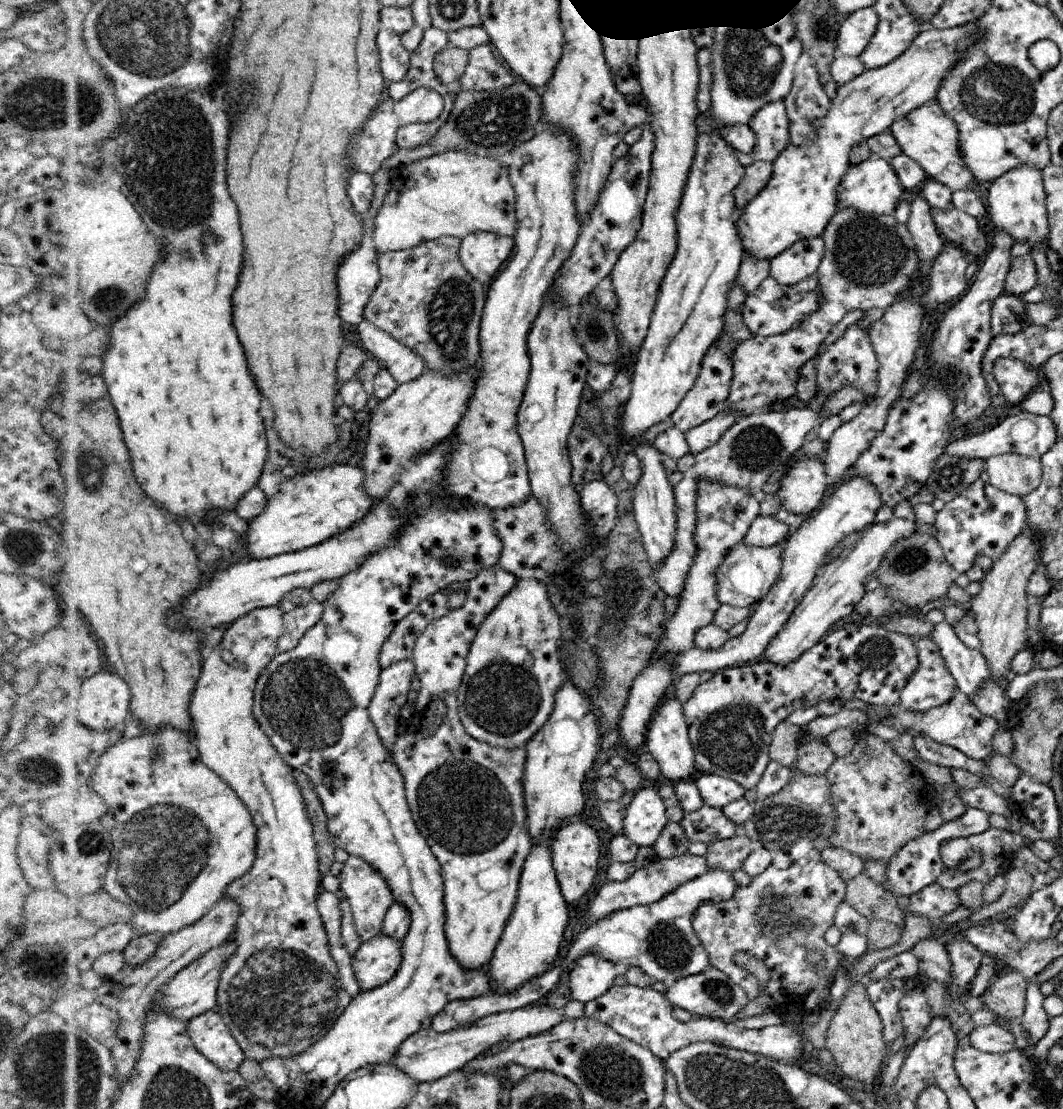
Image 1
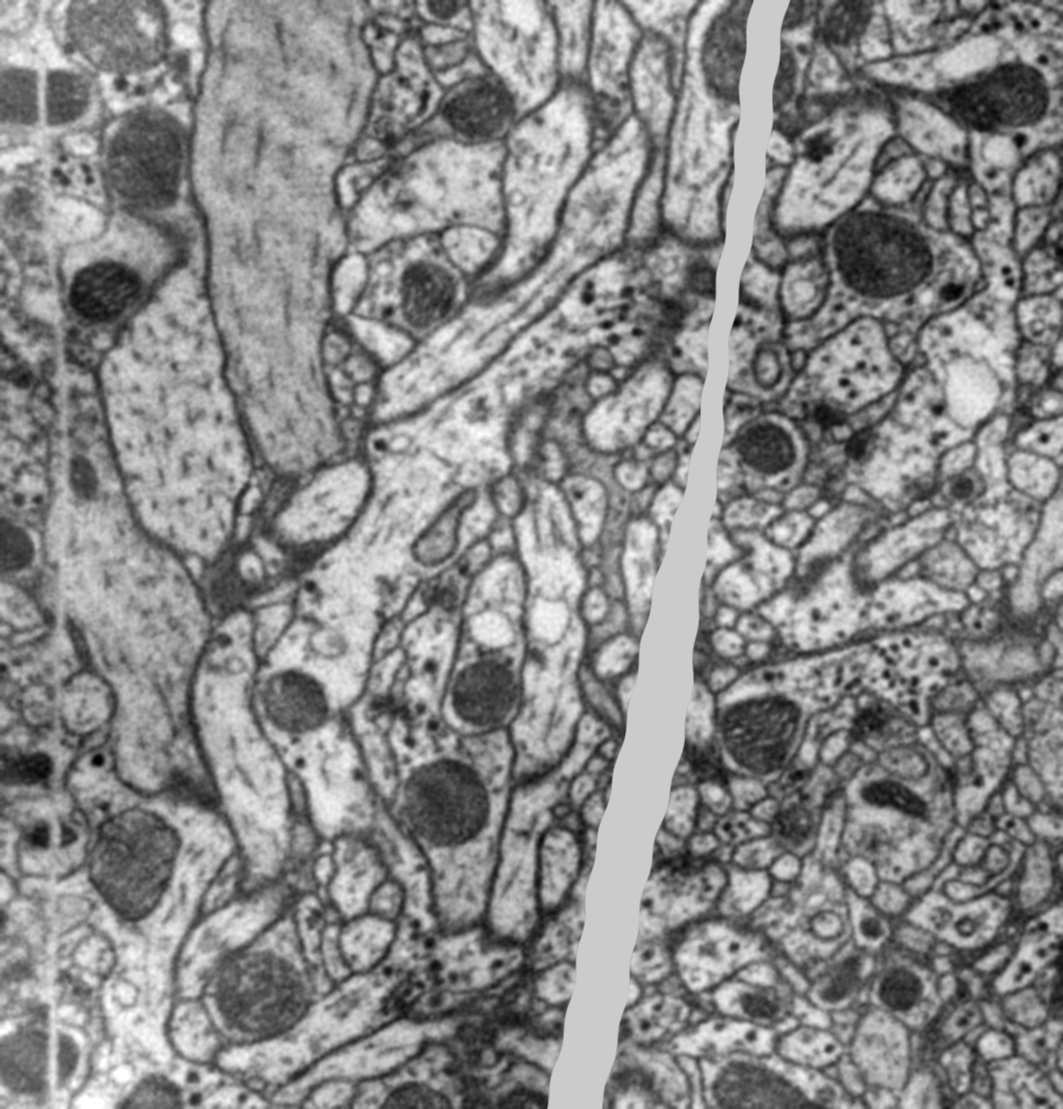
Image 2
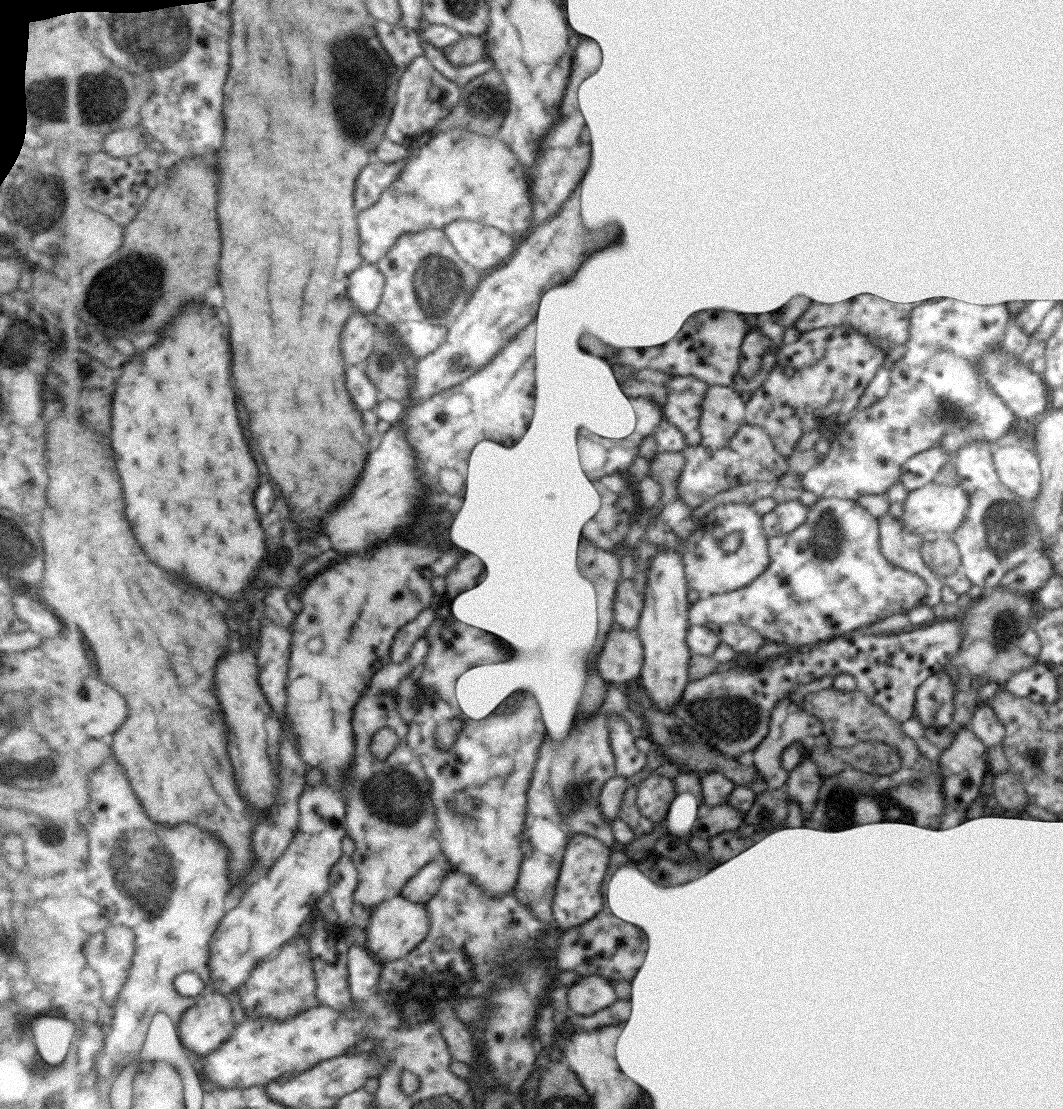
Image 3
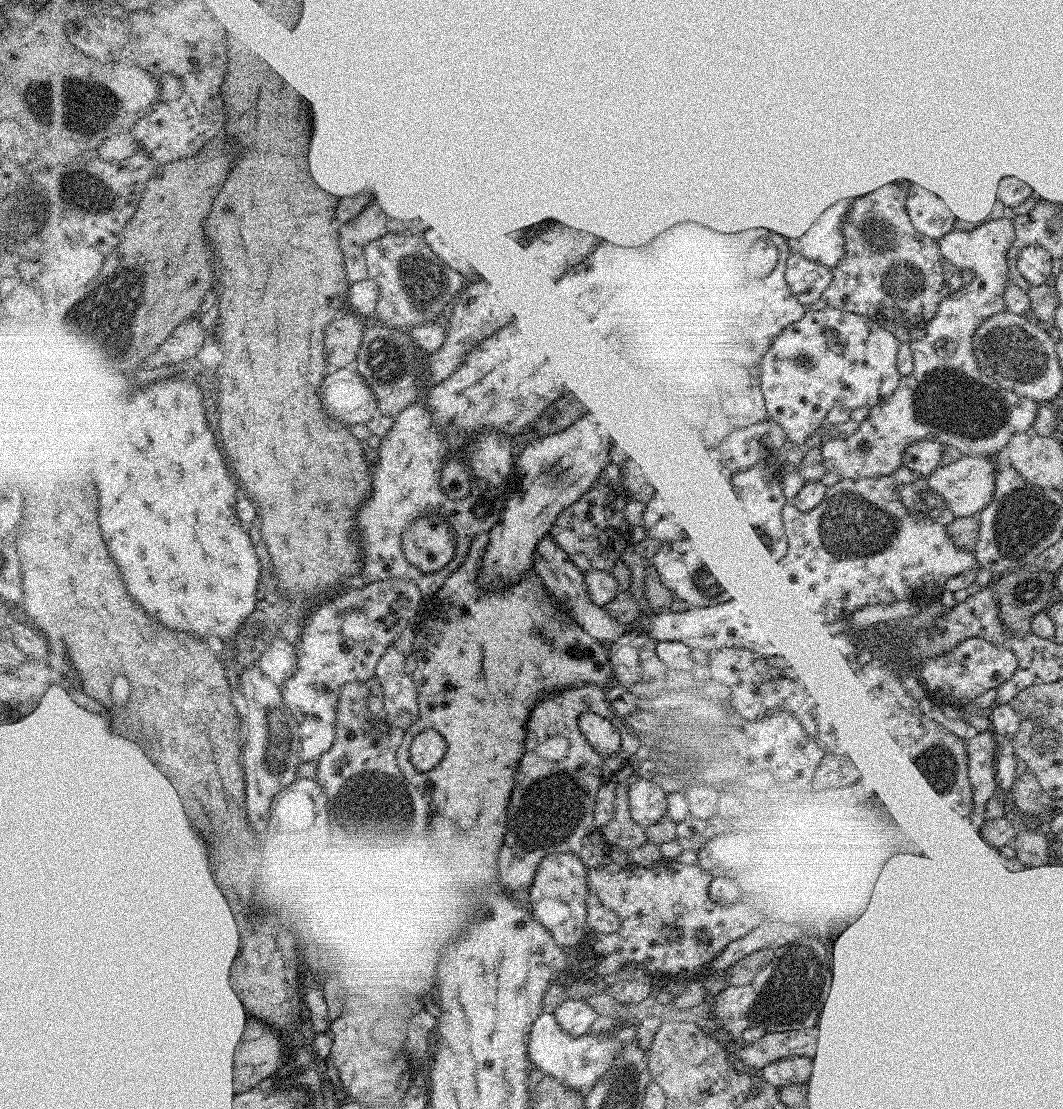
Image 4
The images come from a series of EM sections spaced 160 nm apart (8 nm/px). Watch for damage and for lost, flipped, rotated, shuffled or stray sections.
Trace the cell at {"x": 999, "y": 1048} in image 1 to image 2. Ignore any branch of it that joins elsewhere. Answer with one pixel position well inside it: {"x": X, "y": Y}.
{"x": 994, "y": 1045}

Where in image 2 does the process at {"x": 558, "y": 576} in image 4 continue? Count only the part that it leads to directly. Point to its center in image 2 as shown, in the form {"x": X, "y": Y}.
{"x": 509, "y": 497}

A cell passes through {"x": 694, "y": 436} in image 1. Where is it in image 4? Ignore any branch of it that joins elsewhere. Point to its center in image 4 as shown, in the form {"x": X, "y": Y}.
{"x": 742, "y": 399}

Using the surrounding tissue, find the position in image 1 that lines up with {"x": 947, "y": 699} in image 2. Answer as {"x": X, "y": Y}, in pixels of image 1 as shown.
{"x": 924, "y": 695}

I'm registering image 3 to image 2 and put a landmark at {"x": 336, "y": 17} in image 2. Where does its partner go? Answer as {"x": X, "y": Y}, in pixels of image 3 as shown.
{"x": 351, "y": 20}

